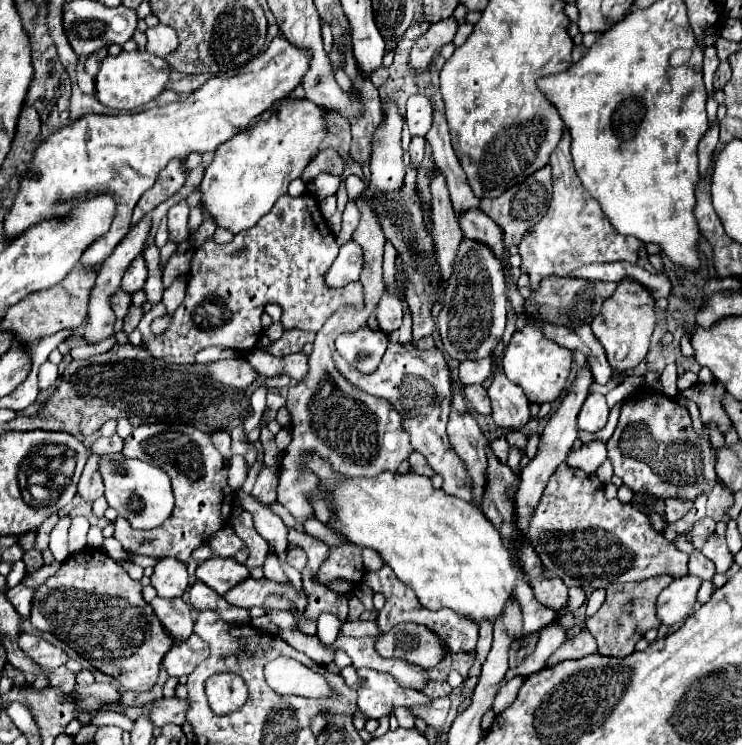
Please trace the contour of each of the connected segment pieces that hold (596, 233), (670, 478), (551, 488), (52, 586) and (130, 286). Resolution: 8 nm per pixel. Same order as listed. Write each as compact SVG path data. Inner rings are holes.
M567 131L563 133L559 145L551 153L549 165L553 167L553 199L549 203L545 217L531 231L527 231L523 235L523 241L519 243L519 255L523 259L521 269L529 273L531 289L535 289L545 275L567 277L585 263L597 261L637 263L637 253L641 247L645 247L643 241L639 241L637 237L625 237L621 233L615 233L605 213L601 211L599 203L583 189L573 169L571 137Z
M641 389L641 393L633 393L625 399L617 429L607 441L607 459L611 461L615 475L621 477L633 493L639 493L639 497L643 497L643 505L651 505L651 509L659 509L667 497L695 501L701 495L709 495L719 481L715 473L715 447L709 441L707 427L697 433L687 409L655 389Z
M561 463L551 475L529 521L527 539L547 571L563 579L567 587L581 587L589 593L611 583L643 581L665 573L681 577L687 573L689 555L655 533L647 513L621 505L619 499L607 501L603 483L595 473L585 473L567 463Z
M87 547L83 551L73 553L61 565L61 569L49 577L43 585L45 589L37 589L33 595L31 623L39 631L49 631L61 641L65 641L71 649L75 649L83 659L87 659L95 669L117 677L123 689L131 691L149 691L157 683L157 675L161 669L161 659L165 651L171 649L175 639L163 629L159 617L155 617L149 603L143 601L141 583L133 581L127 571L111 559L107 553L95 547Z
M139 255L139 257L135 257L135 261L131 261L127 273L123 275L121 287L123 287L127 293L135 293L135 291L143 289L145 279L147 279L147 263L145 263L143 255Z

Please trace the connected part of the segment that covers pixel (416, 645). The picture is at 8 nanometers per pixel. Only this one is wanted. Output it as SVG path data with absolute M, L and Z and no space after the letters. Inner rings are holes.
M401 623L389 633L381 635L375 645L381 657L405 659L423 669L431 669L447 657L443 641L427 627L415 623Z

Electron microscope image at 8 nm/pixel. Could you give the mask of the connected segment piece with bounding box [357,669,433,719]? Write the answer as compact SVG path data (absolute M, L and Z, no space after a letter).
M357 669L359 675L359 699L357 707L367 719L381 719L389 715L397 705L415 707L429 705L433 699L415 689L403 689L389 673L373 669Z

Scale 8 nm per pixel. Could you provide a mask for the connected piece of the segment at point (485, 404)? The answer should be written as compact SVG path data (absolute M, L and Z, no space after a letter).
M483 385L465 387L465 397L469 397L469 407L481 415L491 413L491 399L487 397L487 389Z

